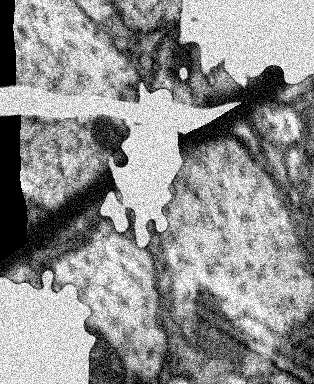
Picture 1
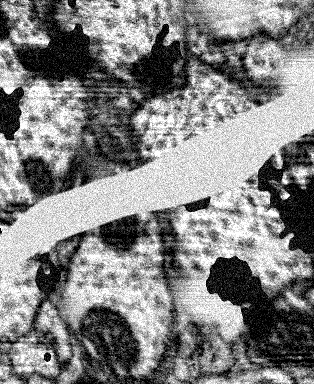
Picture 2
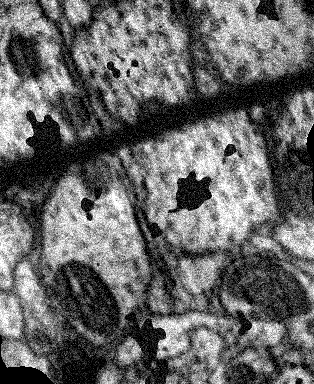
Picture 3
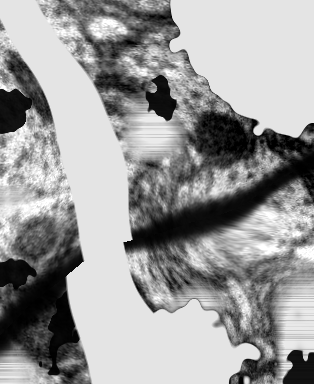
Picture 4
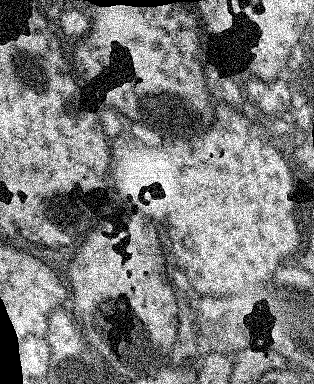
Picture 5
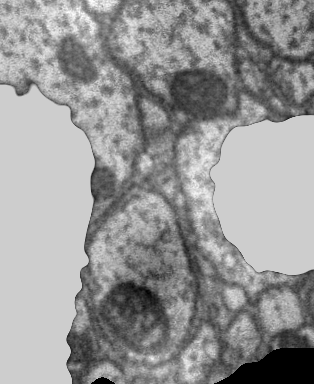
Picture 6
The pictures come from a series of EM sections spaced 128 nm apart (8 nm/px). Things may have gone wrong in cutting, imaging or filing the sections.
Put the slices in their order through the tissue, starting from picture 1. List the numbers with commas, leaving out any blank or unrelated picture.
1, 6, 4, 5, 3, 2

